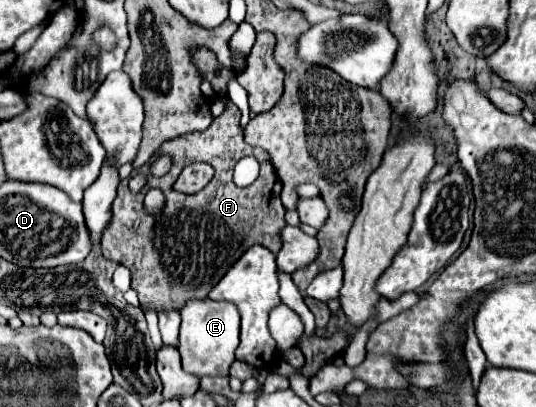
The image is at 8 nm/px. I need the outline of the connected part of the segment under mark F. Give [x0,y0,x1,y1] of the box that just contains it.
[101,49,287,313]

